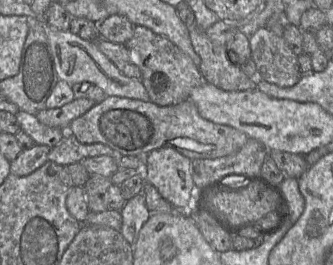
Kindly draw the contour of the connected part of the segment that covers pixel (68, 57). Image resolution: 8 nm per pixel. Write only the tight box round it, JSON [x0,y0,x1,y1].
[47,26,149,101]

